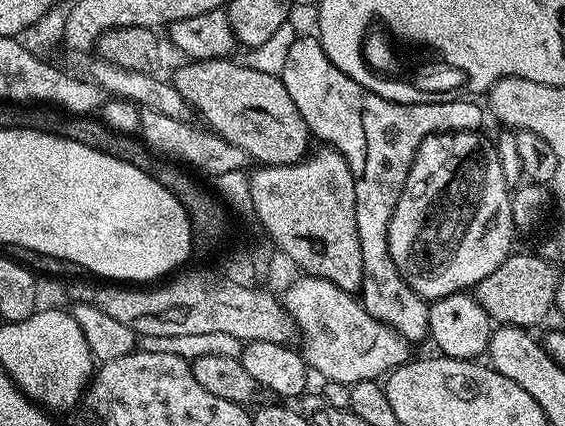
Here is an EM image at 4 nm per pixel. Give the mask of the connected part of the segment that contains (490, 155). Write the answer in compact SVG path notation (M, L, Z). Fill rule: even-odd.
M452 130L449 134L432 134L425 138L409 169L397 207L393 209L389 225L391 260L395 260L401 278L426 300L476 288L514 249L511 187L503 178L496 145L483 135L476 130Z

